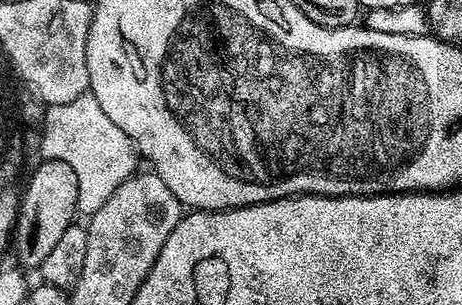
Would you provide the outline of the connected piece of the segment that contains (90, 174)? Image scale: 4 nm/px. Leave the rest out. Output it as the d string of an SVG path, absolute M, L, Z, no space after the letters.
M92 93L81 94L68 104L56 104L45 111L46 119L42 122L42 155L43 159L52 162L63 162L76 172L78 185L77 213L83 216L94 214L128 180L130 175L139 169L140 155L136 144L108 120L104 108Z

